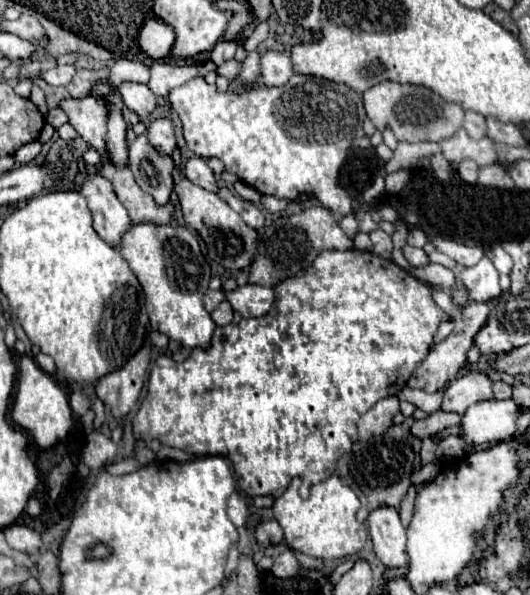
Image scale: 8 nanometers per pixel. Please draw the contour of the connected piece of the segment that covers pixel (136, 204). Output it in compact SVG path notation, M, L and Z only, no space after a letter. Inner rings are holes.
M102 163L100 173L108 177L114 185L114 191L120 199L120 203L128 209L134 223L172 223L174 221L174 205L158 205L152 195L144 193L138 183L134 181L134 175L128 167L116 169L112 163Z

